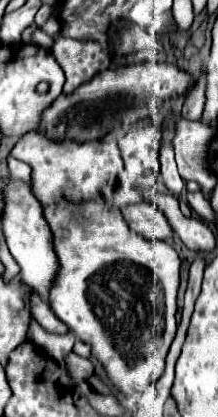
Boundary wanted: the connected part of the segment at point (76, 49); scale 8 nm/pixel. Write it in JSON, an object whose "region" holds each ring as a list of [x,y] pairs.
{"region":[[[56,39],[52,53],[66,73],[64,93],[74,91],[84,81],[112,65],[112,57],[100,43],[84,43],[76,39]]]}

